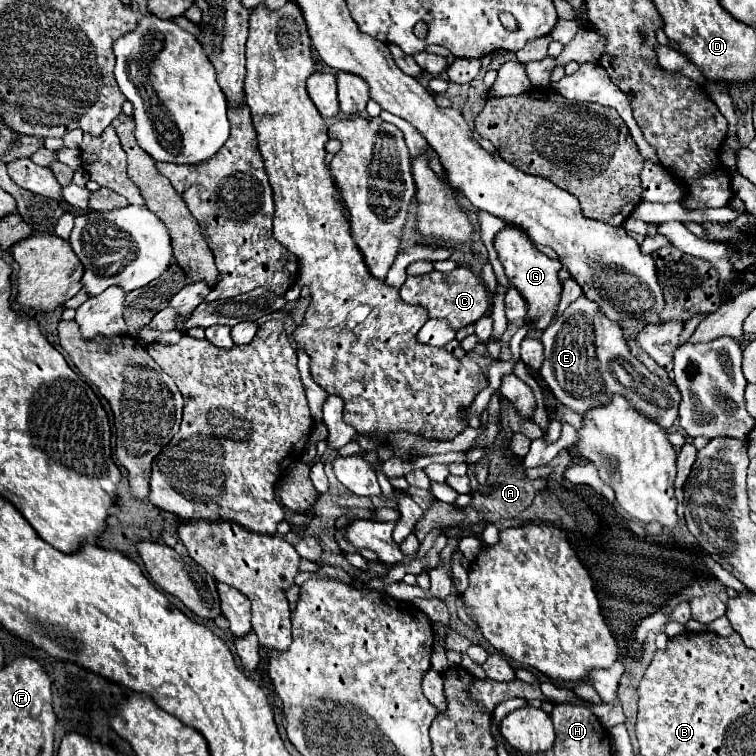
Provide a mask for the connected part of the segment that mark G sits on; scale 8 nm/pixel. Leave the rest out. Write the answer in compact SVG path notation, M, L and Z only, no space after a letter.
M507 224L503 230L499 230L493 244L505 268L507 278L529 304L529 314L525 320L529 320L537 330L547 328L555 316L559 294L561 294L561 282L557 280L557 272L561 270L561 264L557 260L547 258L541 250L537 250L531 238L521 228L515 228L513 224Z

